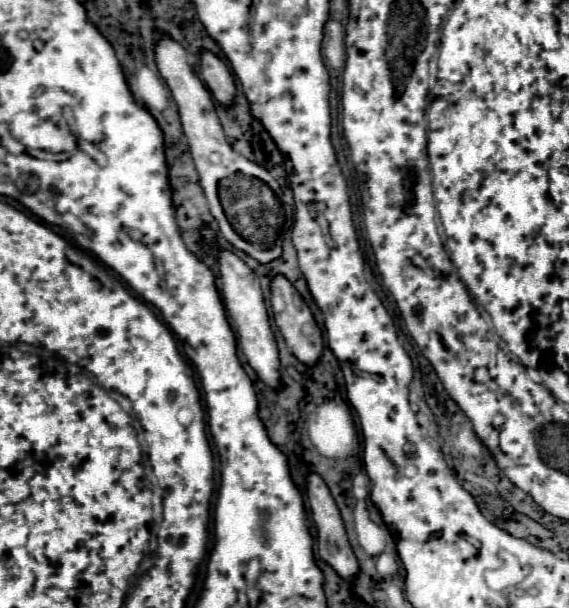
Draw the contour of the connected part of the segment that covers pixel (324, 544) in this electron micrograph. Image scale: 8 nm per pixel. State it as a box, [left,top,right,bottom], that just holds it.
[306,472,358,578]

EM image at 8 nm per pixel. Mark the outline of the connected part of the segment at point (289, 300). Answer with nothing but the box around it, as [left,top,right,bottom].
[270,274,324,366]

